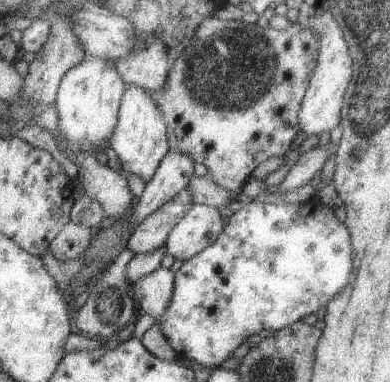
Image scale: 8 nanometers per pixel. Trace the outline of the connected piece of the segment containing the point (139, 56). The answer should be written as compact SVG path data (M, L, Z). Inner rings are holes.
M159 37L151 46L113 60L113 65L125 83L143 87L149 92L163 89L170 66L167 49Z

